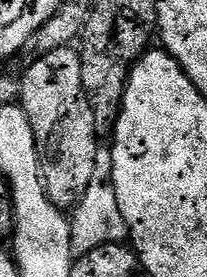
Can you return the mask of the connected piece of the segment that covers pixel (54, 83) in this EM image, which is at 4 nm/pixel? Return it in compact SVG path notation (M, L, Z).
M69 47L39 54L35 59L37 61L25 71L20 81L18 103L23 106L30 125L34 127L40 170L44 173L48 197L58 208L68 211L80 202L96 177L96 120L82 87L79 52Z

